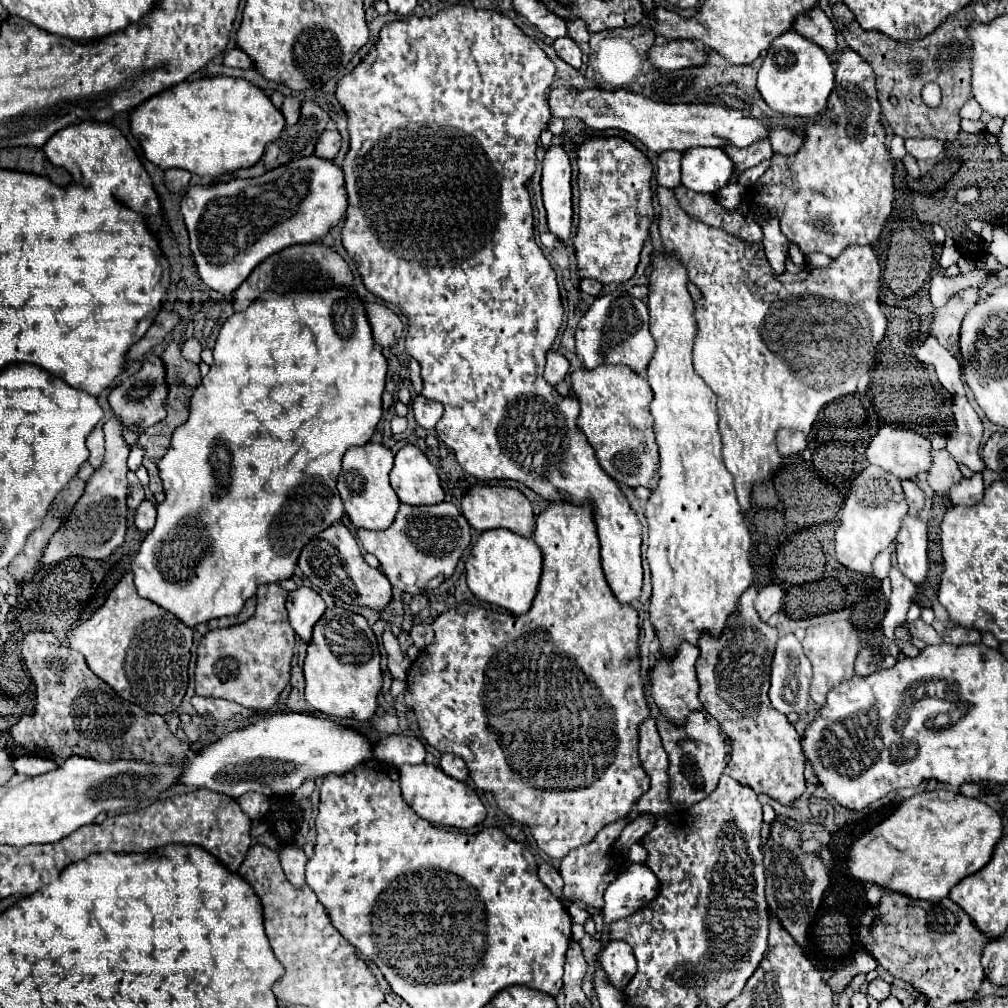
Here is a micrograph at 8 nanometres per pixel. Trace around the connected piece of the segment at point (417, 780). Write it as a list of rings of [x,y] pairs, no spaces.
[[[415,764],[399,768],[399,784],[403,800],[425,820],[441,826],[471,828],[485,820],[485,806],[481,804],[477,792],[471,786],[461,784],[459,780],[447,776],[441,768],[433,764]]]

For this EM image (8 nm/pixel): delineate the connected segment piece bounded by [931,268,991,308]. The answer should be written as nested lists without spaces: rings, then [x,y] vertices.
[[[975,268],[969,274],[957,274],[953,278],[947,278],[945,274],[935,274],[931,278],[931,302],[933,308],[943,308],[949,300],[949,296],[955,296],[959,290],[971,288],[971,286],[981,286],[991,272],[983,268]]]

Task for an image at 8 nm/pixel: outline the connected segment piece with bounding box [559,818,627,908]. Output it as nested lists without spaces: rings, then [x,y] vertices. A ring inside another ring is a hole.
[[[627,818],[613,822],[609,826],[605,826],[591,844],[587,844],[585,848],[575,848],[573,852],[569,852],[559,866],[559,874],[565,882],[563,886],[563,896],[567,902],[583,902],[587,906],[593,908],[601,908],[603,906],[603,892],[609,886],[609,882],[613,882],[619,874],[619,870],[623,868],[623,860],[617,860],[617,856],[611,856],[611,844],[619,838],[621,830],[625,828]]]

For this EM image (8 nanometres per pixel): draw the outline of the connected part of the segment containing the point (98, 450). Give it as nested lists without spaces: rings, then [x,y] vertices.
[[[95,428],[95,430],[89,434],[89,438],[87,438],[87,448],[89,448],[89,452],[91,452],[89,464],[91,464],[93,468],[99,468],[101,462],[103,462],[103,444],[105,444],[105,440],[103,440],[103,430],[101,430],[101,428]]]

